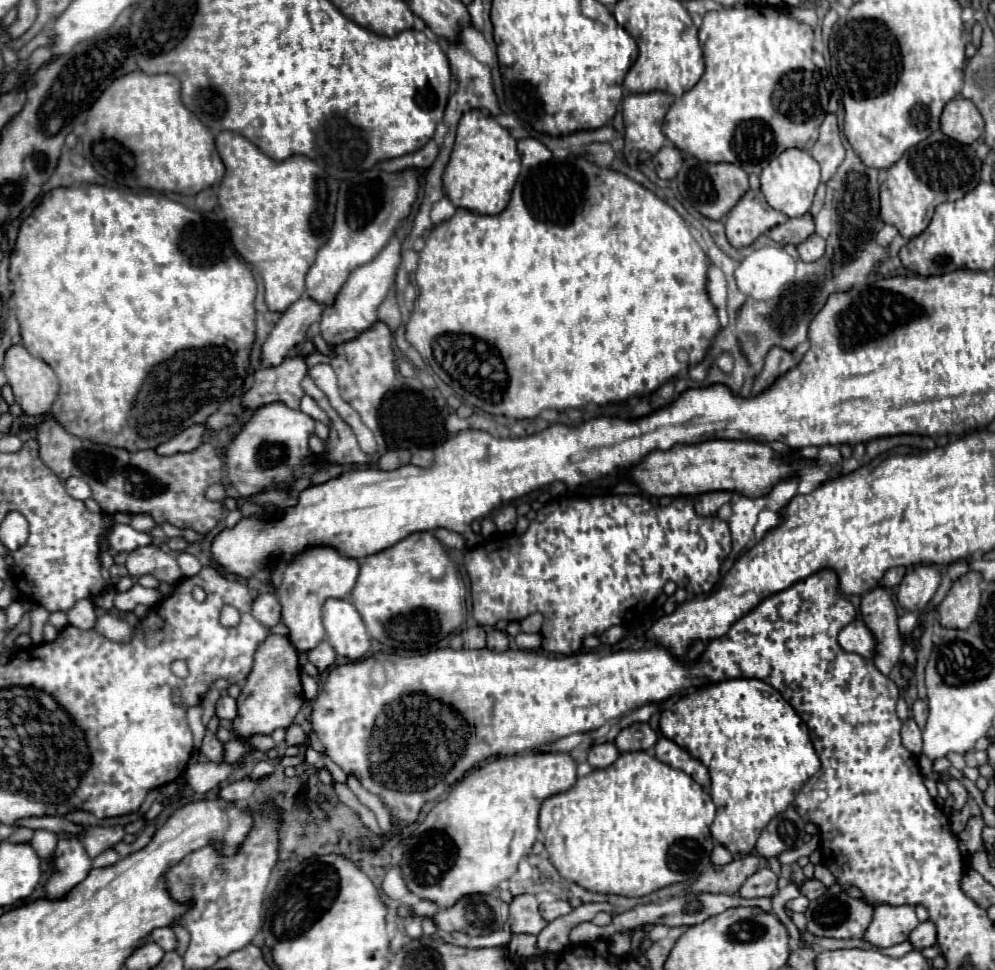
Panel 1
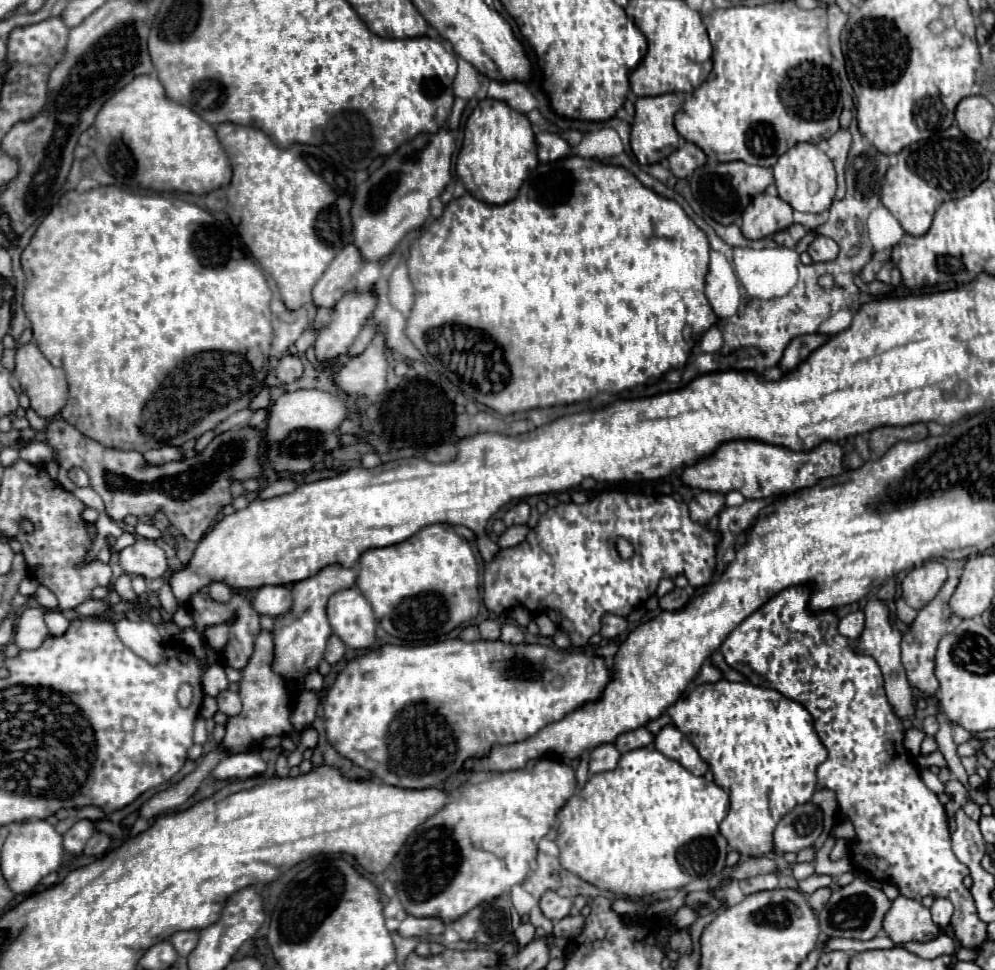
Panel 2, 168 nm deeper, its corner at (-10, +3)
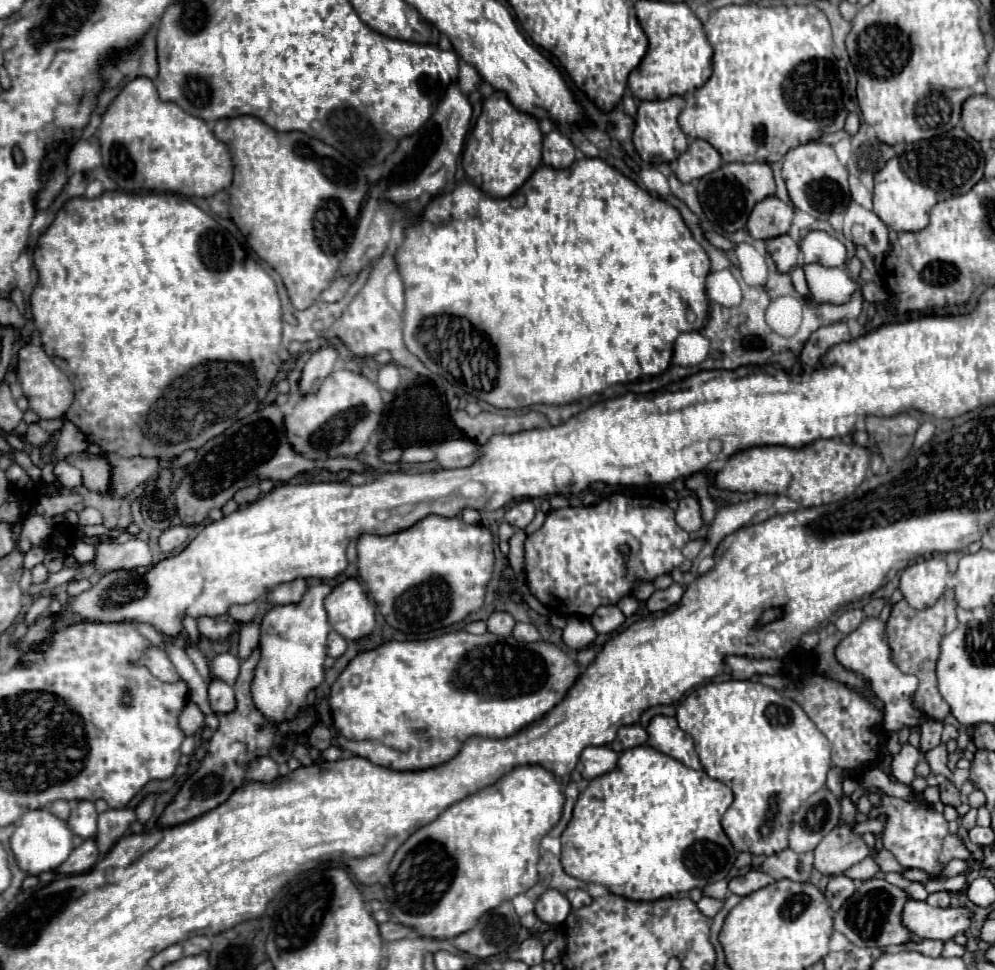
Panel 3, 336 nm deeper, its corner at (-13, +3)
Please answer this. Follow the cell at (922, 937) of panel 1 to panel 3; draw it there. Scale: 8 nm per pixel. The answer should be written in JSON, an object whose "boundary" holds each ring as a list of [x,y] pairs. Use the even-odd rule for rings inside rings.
{"boundary":[[[938,891],[938,893],[930,893],[926,899],[928,905],[932,907],[948,907],[950,905],[950,895],[948,891]]]}

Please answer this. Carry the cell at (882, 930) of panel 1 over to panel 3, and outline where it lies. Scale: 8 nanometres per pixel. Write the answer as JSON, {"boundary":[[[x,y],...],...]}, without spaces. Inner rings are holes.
{"boundary":[[[914,899],[906,903],[902,917],[904,925],[920,939],[940,941],[950,941],[972,923],[972,911],[968,907],[932,907],[926,901]]]}

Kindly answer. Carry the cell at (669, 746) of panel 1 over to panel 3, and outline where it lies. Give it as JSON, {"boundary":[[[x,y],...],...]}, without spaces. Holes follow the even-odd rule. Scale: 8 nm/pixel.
{"boundary":[[[656,715],[648,725],[648,743],[650,747],[686,763],[686,767],[700,769],[700,759],[694,751],[694,741],[688,733],[684,733],[674,717]]]}

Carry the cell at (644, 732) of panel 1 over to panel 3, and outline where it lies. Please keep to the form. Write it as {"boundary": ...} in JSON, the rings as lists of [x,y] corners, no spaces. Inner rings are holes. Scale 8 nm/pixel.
{"boundary":[[[630,725],[630,727],[620,727],[614,743],[610,743],[610,749],[616,751],[618,755],[624,753],[630,747],[644,745],[648,741],[648,733],[640,725]]]}

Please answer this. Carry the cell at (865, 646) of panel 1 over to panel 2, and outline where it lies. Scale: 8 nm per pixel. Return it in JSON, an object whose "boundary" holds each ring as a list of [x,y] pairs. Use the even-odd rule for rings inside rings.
{"boundary":[[[863,611],[849,613],[839,623],[839,633],[849,637],[849,639],[859,639],[863,629],[865,629],[865,615],[863,615]]]}

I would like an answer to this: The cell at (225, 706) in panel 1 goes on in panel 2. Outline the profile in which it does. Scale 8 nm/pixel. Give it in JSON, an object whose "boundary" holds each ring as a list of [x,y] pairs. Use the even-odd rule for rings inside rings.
{"boundary":[[[231,689],[221,691],[221,693],[217,695],[217,705],[219,705],[219,711],[223,711],[223,713],[229,715],[229,717],[239,715],[239,711],[241,711],[241,699],[239,699],[239,695],[233,693]]]}

